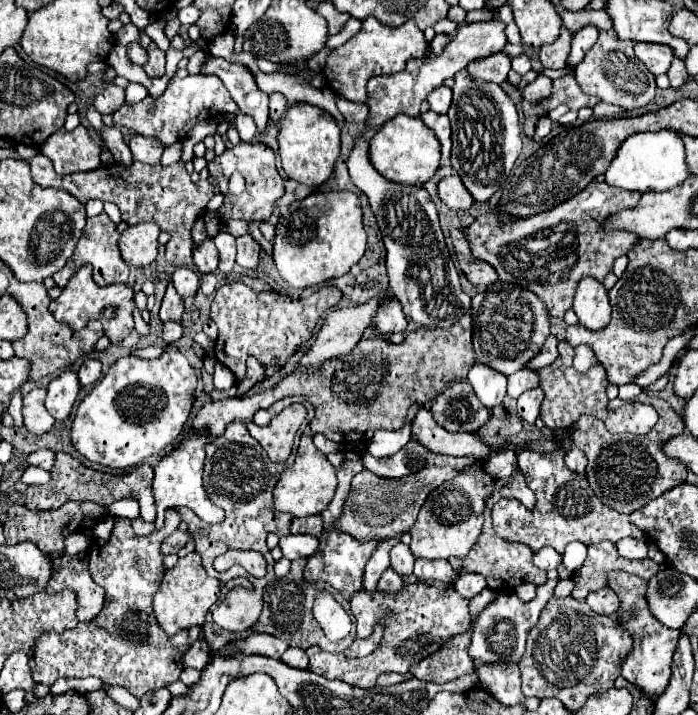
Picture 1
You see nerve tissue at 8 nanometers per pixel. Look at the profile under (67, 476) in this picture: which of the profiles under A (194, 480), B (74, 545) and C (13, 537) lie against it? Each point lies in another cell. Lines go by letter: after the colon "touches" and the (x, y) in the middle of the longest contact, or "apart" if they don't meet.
A: touches (154, 501)
B: apart
C: touches (63, 505)

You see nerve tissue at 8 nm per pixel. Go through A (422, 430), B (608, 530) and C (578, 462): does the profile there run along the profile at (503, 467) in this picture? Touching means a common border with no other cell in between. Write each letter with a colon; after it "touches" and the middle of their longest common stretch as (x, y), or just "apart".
A: touches (499, 452)
B: touches (517, 460)
C: apart

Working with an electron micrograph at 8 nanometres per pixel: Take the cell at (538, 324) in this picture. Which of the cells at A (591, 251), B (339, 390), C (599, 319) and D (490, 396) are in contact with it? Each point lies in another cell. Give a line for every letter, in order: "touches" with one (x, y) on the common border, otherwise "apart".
A: touches (531, 290)
B: touches (471, 336)
C: apart
D: touches (492, 367)

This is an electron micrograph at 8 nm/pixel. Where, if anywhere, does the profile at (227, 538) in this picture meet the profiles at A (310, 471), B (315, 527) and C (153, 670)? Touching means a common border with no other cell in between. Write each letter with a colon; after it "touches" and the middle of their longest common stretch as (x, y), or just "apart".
A: touches (272, 495)
B: touches (290, 524)
C: touches (179, 514)

